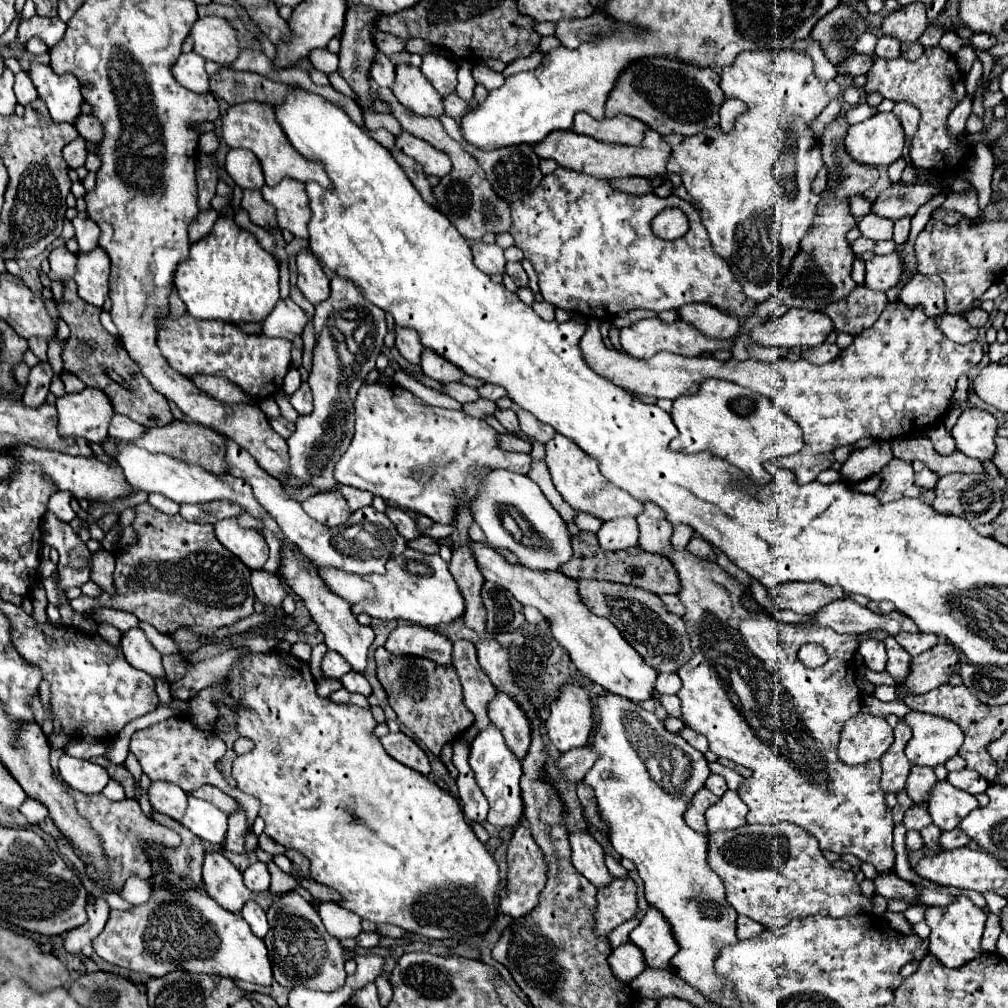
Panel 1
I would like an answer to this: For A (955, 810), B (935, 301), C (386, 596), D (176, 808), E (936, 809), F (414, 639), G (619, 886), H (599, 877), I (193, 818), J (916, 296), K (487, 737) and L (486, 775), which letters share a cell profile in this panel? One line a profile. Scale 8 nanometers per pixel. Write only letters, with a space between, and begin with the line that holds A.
A E
B J
C
D
F
G
H
I
K L

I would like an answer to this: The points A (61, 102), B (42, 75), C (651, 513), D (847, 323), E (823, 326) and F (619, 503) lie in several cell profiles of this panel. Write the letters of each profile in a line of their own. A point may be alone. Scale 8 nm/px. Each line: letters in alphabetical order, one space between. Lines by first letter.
A B
C
D
E
F

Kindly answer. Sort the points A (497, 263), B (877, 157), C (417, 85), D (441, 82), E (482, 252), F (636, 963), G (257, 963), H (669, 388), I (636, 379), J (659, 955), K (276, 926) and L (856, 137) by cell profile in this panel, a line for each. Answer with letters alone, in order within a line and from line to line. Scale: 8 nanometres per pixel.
A E
B L
C
D
F
G
H I
J
K

